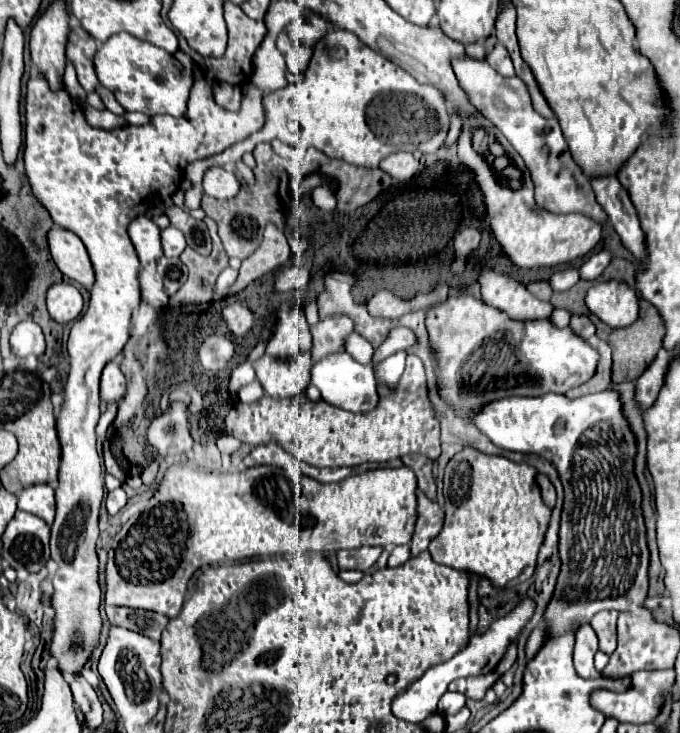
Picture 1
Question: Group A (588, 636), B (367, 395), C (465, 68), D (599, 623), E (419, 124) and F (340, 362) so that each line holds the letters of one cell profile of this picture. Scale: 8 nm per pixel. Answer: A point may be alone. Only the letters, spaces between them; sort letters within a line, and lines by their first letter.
A
B F
C
D
E

